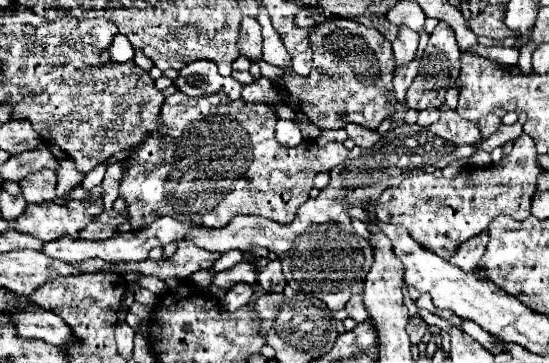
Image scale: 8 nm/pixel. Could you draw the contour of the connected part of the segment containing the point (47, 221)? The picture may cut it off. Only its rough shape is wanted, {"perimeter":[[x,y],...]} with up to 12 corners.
{"perimeter":[[102,188],[88,200],[28,204],[20,232],[52,242],[80,238],[104,212]]}

